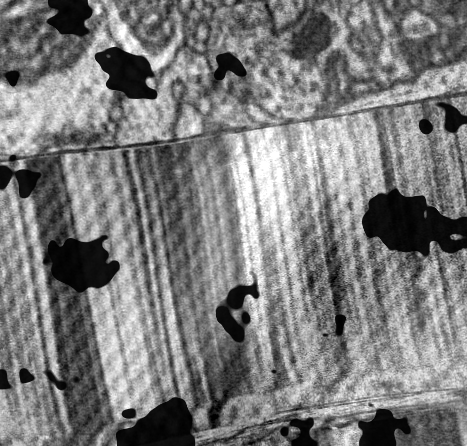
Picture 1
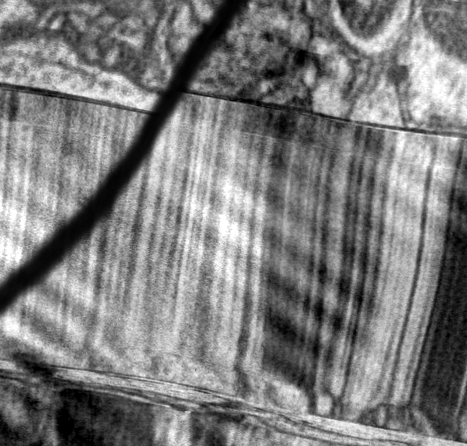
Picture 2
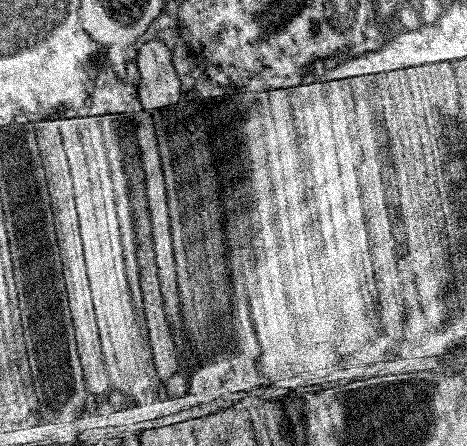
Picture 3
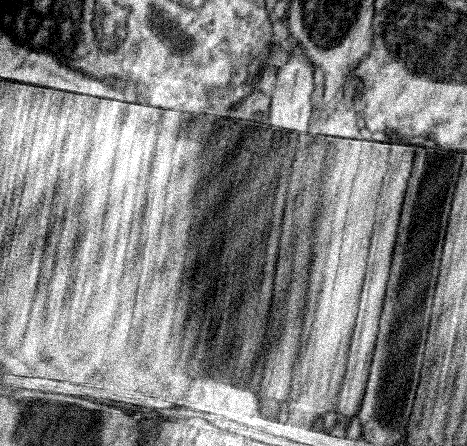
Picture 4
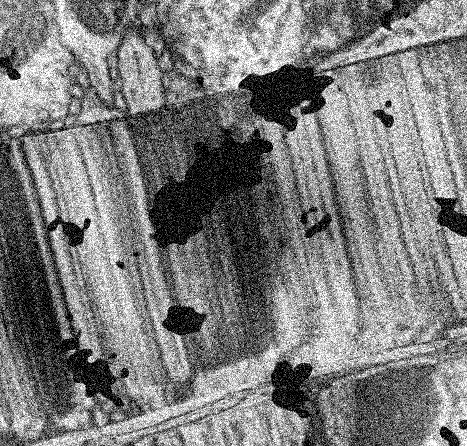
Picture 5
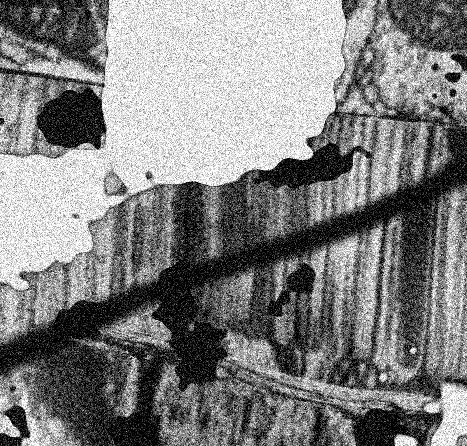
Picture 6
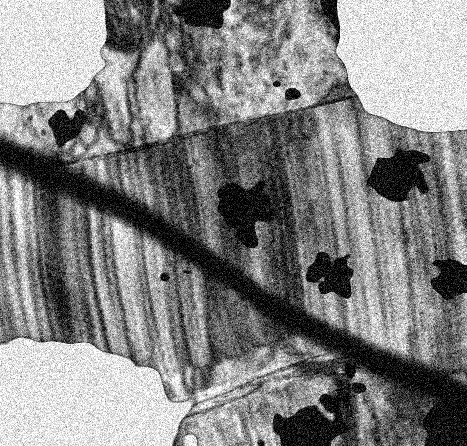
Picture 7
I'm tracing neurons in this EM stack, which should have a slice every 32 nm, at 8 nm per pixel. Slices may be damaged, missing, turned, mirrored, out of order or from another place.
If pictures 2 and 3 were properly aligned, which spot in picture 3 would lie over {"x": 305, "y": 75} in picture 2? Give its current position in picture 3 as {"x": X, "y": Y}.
{"x": 184, "y": 65}

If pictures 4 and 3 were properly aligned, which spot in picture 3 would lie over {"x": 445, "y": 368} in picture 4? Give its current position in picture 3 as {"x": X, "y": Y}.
{"x": 1, "y": 344}

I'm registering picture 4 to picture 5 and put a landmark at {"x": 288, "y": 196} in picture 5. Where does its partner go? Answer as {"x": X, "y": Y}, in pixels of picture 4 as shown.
{"x": 152, "y": 222}

